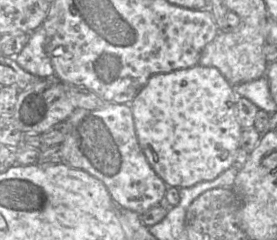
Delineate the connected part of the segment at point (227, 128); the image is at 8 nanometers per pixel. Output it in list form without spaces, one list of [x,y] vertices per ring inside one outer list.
[[[197,64],[152,75],[130,104],[139,145],[155,173],[168,187],[189,188],[212,181],[233,165],[243,128],[238,120],[238,96],[215,67]]]

